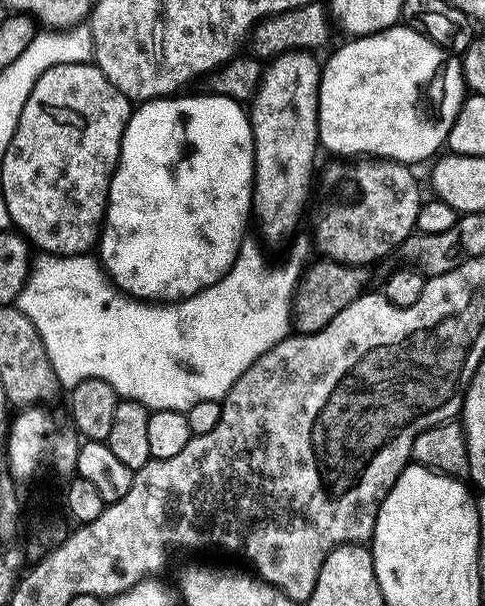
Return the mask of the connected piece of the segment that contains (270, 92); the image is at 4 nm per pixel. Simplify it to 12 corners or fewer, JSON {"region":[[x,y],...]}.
{"region":[[310,51],[280,53],[248,105],[252,217],[268,244],[297,227],[316,177]]}

